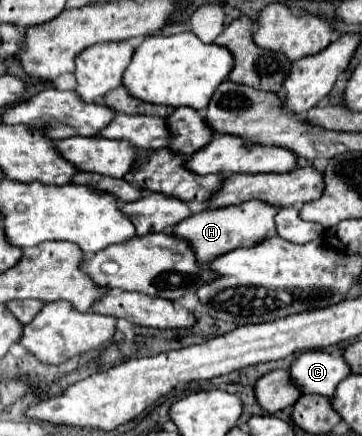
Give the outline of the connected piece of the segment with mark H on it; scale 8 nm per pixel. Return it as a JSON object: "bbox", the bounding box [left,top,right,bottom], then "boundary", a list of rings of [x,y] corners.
{"bbox":[169,200,277,266],"boundary":[[[249,200],[249,202],[237,204],[237,206],[219,208],[219,210],[203,210],[191,218],[185,218],[177,226],[173,226],[169,232],[175,238],[185,240],[195,250],[197,264],[205,266],[209,260],[213,260],[225,252],[231,252],[241,246],[255,246],[255,244],[263,242],[265,238],[277,236],[275,222],[273,222],[275,214],[277,214],[275,206],[269,206],[259,200]]]}

